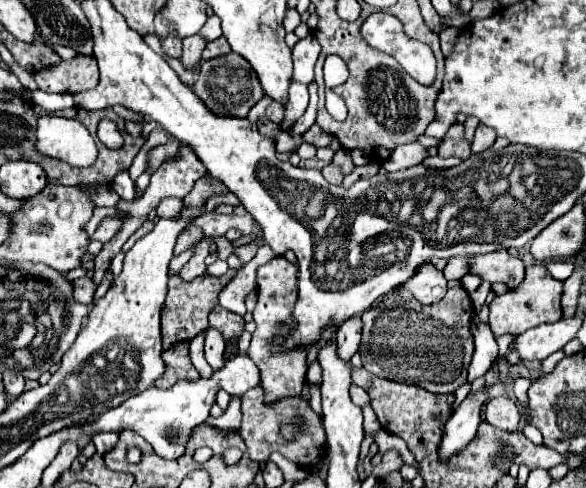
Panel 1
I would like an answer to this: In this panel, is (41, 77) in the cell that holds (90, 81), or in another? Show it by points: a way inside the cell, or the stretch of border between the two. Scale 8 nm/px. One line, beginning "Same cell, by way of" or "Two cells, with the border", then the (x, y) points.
Same cell, by way of (66, 82)

